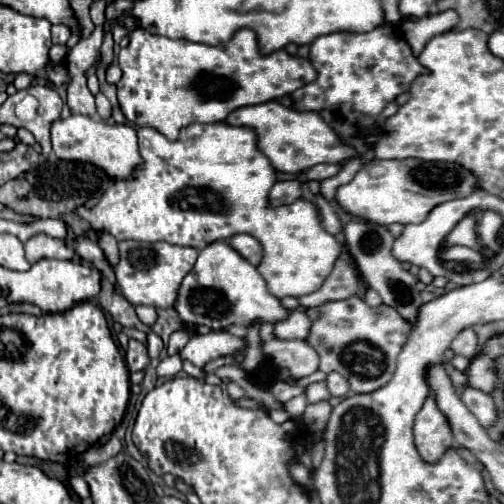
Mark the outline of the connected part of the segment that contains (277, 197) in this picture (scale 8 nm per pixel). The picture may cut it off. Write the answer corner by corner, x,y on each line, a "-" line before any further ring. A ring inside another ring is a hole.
284,180
276,182
270,190
270,204
272,206
282,206
282,204
292,204
302,196
302,184
300,180

